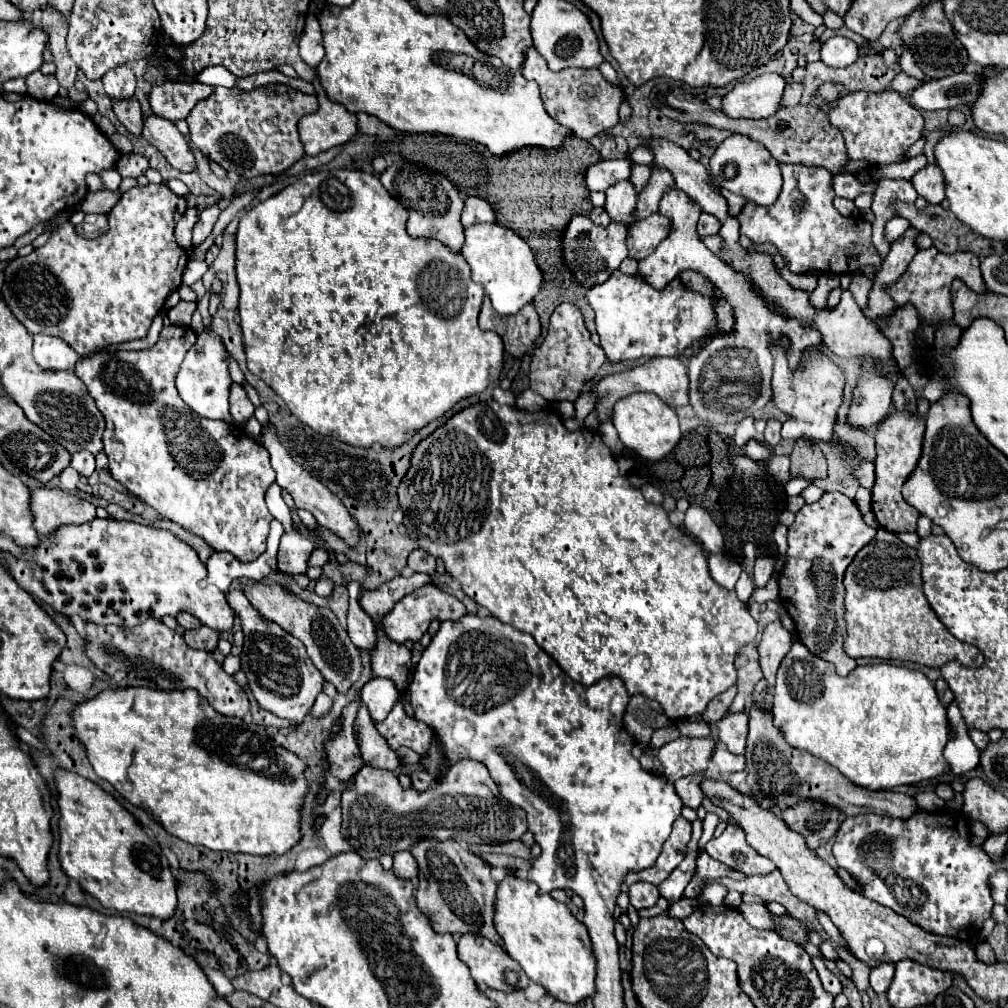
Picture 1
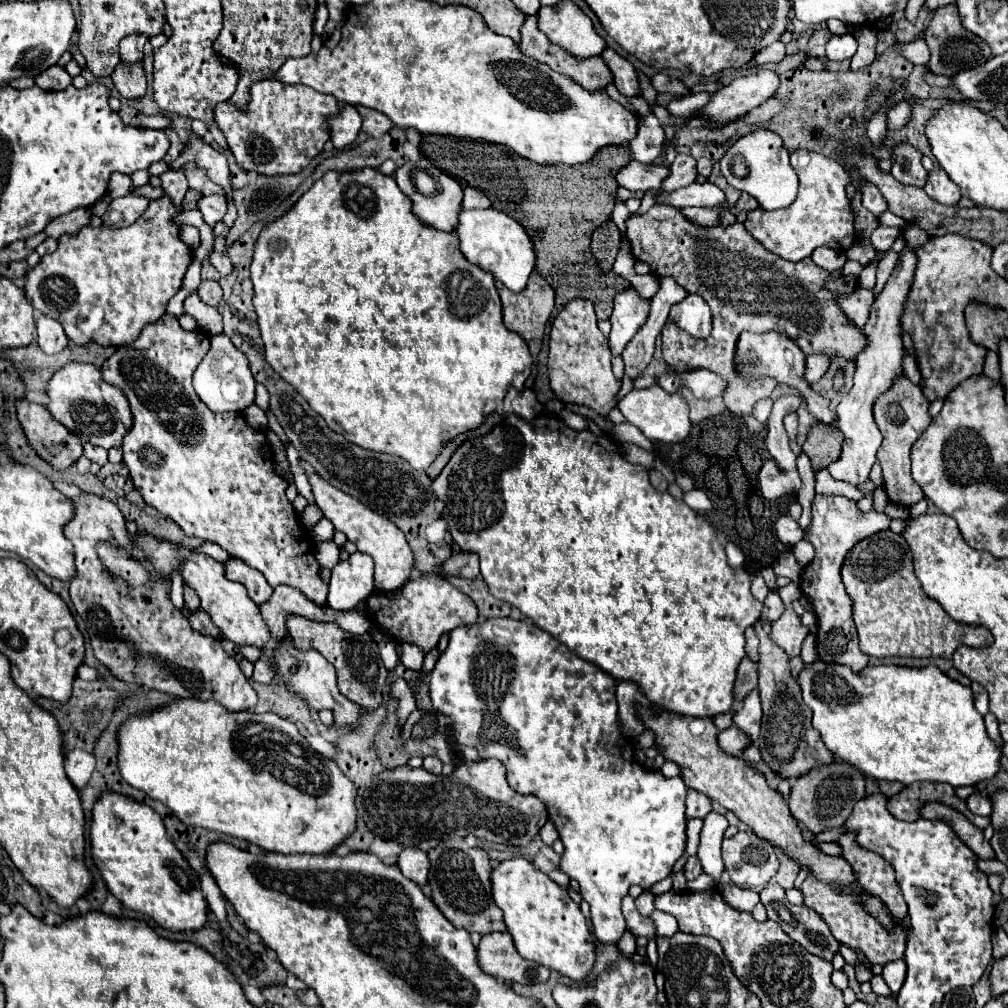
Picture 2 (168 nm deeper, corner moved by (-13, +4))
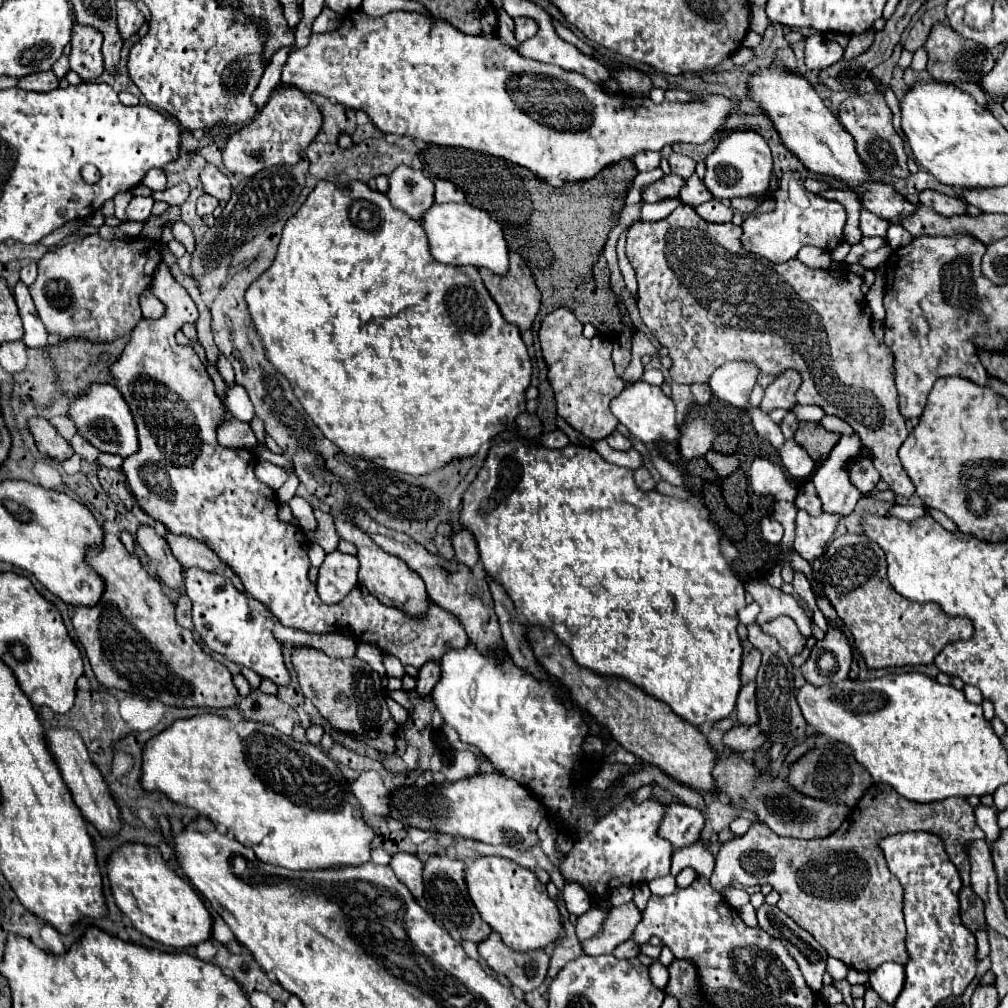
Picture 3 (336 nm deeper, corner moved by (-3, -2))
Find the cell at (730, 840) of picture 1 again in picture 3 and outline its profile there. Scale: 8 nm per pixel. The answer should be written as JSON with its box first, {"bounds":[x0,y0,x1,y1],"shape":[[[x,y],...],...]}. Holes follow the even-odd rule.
{"bounds":[711,784,985,972],"shape":[[[873,784],[859,804],[851,810],[851,814],[845,818],[845,822],[839,826],[839,830],[827,838],[817,840],[799,840],[799,838],[783,838],[771,832],[765,824],[753,824],[745,836],[723,842],[717,854],[717,864],[711,876],[711,886],[719,892],[725,892],[733,886],[733,882],[739,882],[743,886],[755,886],[755,884],[771,884],[779,894],[779,908],[791,916],[803,930],[807,930],[815,940],[829,952],[829,956],[845,962],[849,968],[861,970],[861,972],[873,972],[883,962],[907,962],[907,950],[905,950],[905,922],[903,922],[903,888],[889,872],[883,852],[877,848],[877,840],[881,836],[889,836],[895,832],[907,832],[907,830],[923,830],[923,832],[935,832],[943,838],[945,850],[951,858],[951,862],[957,866],[963,888],[959,892],[961,898],[961,910],[963,910],[963,924],[975,932],[985,924],[983,916],[983,900],[971,890],[969,880],[969,858],[963,850],[963,846],[969,840],[985,838],[983,830],[975,824],[973,808],[965,798],[947,798],[947,802],[927,802],[927,806],[919,806],[919,802],[907,802],[891,790],[891,786],[877,786]]]}

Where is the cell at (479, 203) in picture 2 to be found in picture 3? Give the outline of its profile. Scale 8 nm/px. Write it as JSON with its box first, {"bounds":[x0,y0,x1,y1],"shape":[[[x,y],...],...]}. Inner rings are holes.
{"bounds":[435,180,467,204],"shape":[[[435,180],[435,202],[457,202],[457,204],[463,204],[467,202],[465,200],[465,194],[461,188],[457,188],[455,184],[447,182],[447,180]]]}

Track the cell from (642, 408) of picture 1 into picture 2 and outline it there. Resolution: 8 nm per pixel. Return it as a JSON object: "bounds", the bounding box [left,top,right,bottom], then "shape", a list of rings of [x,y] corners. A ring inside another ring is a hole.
{"bounds":[617,386,691,444],"shape":[[[661,386],[633,388],[627,396],[623,396],[623,398],[619,400],[617,408],[619,408],[621,414],[625,416],[625,420],[631,422],[633,426],[637,426],[649,440],[673,444],[673,442],[685,440],[687,434],[689,434],[689,430],[691,430],[687,400],[685,400],[679,392],[675,392],[675,394],[665,392]]]}

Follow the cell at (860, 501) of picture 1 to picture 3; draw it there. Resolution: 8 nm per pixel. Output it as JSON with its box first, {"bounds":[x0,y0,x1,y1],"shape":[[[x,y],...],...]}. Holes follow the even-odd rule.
{"bounds":[795,509,843,562],"shape":[[[799,509],[796,516],[795,550],[807,562],[821,556],[827,544],[833,538],[835,528],[843,520],[841,514],[821,514],[817,518],[807,516],[805,510]]]}

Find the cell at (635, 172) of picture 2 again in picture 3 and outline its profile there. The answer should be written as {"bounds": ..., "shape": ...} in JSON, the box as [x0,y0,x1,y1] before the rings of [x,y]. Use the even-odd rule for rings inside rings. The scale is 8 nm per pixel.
{"bounds":[641,174,685,202],"shape":[[[667,174],[661,180],[645,186],[641,196],[643,196],[645,202],[657,202],[657,200],[663,200],[663,198],[675,198],[675,196],[679,196],[679,190],[681,190],[683,184],[685,184],[683,178]]]}

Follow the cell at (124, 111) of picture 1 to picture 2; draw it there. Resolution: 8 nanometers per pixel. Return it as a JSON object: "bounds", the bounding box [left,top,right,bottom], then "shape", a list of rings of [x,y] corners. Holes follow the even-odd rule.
{"bounds":[111,62,147,98],"shape":[[[125,62],[117,64],[111,78],[123,98],[139,98],[145,94],[147,84],[145,84],[145,72],[141,62],[135,62],[131,66]]]}

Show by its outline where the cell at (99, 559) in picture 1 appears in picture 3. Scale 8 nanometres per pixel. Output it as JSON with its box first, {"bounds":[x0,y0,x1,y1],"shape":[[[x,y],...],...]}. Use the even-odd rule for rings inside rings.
{"bounds":[185,568,289,686],"shape":[[[189,568],[185,572],[187,596],[193,602],[193,626],[205,644],[223,654],[227,660],[255,670],[259,676],[273,680],[277,686],[289,682],[289,672],[283,664],[281,644],[273,638],[271,620],[265,610],[255,612],[247,604],[247,596],[241,594],[227,578],[211,574],[199,568]]]}

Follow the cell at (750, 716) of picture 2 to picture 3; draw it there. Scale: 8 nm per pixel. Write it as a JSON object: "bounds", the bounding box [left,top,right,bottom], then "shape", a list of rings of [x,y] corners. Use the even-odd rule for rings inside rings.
{"bounds":[737,684,757,724],"shape":[[[747,684],[741,688],[737,698],[737,722],[739,724],[757,724],[757,710],[755,710],[755,684]]]}

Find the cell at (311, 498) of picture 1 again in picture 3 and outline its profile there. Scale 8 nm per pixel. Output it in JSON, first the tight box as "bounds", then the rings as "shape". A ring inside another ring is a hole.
{"bounds":[331,512,427,616],"shape":[[[331,512],[331,518],[335,522],[337,536],[341,540],[351,542],[357,548],[357,558],[361,564],[359,566],[359,584],[365,586],[385,606],[397,606],[403,612],[407,612],[409,616],[425,614],[427,592],[425,592],[425,586],[423,586],[423,580],[419,578],[419,574],[415,574],[415,570],[411,570],[401,558],[395,558],[393,554],[387,554],[385,550],[375,546],[375,542],[371,542],[369,534],[359,530],[359,526],[355,526],[355,522],[347,522],[347,518],[343,518],[343,514]]]}

